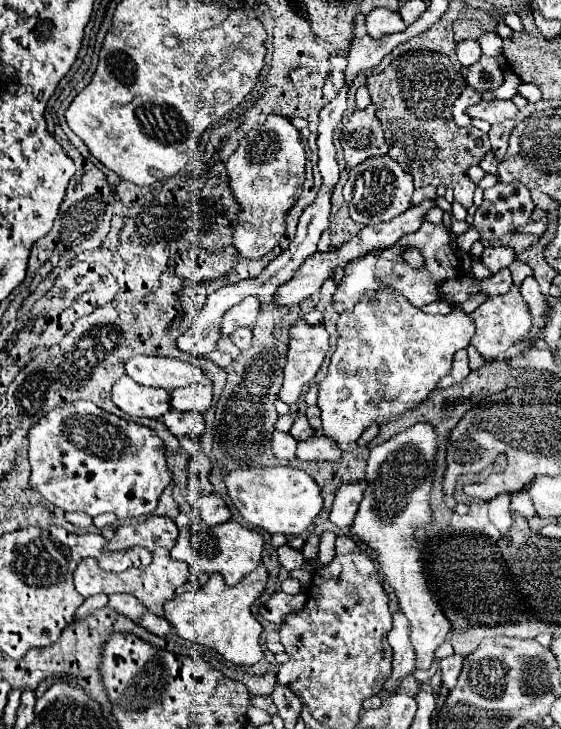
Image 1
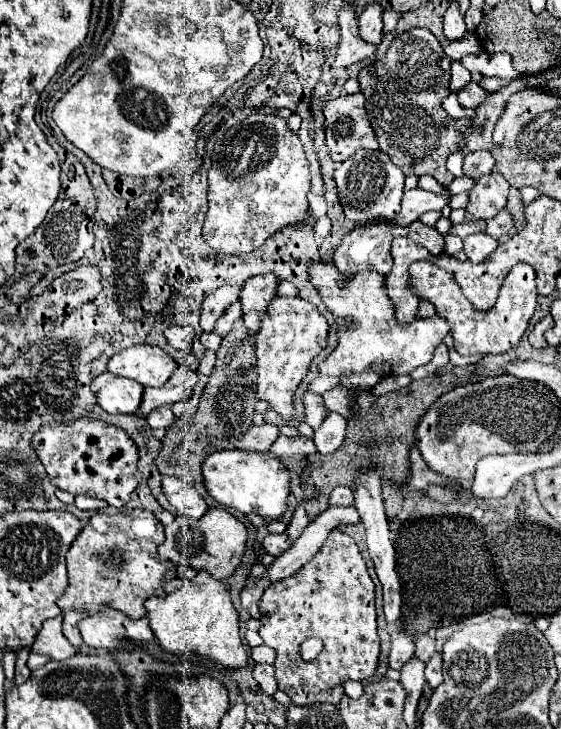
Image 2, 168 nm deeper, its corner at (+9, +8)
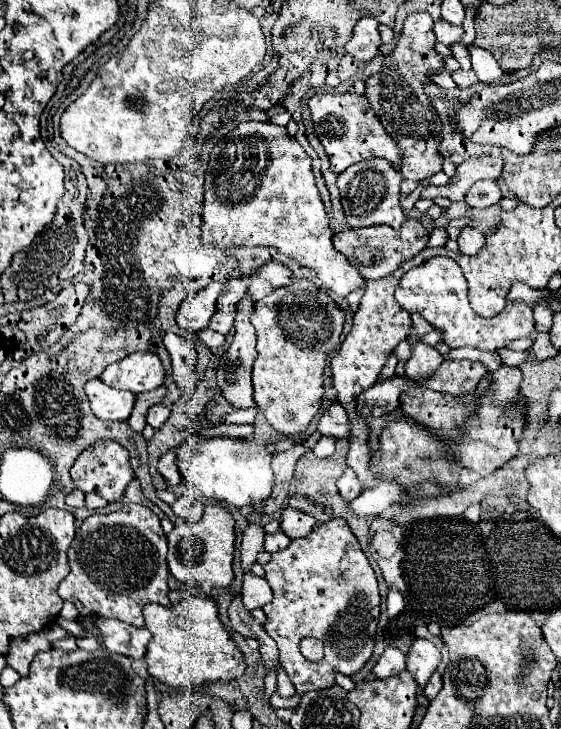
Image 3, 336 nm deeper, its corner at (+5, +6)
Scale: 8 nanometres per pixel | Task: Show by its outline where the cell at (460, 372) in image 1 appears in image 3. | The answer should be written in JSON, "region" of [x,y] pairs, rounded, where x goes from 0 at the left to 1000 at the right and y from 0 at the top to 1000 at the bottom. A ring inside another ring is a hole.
{"region":[[[740,472],[733,477],[733,491],[722,494],[722,510],[725,510],[725,519],[740,521],[740,524],[754,524],[761,519],[772,516],[772,510],[783,505],[783,499],[790,497],[790,488],[761,475],[761,472]]]}

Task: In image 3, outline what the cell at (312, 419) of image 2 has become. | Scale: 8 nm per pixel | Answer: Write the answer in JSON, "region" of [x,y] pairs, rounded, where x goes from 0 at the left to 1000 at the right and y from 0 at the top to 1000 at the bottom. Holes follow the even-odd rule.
{"region":[[[594,551],[583,560],[583,565],[565,579],[565,590],[576,598],[590,598],[597,604],[619,604],[619,598],[626,595],[626,587],[622,587],[619,565],[611,565],[611,557],[604,551]]]}

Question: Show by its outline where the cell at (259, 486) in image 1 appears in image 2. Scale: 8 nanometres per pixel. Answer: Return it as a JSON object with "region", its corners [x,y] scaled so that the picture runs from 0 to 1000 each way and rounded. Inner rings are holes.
{"region":[[[390,617],[365,628],[362,656],[369,675],[398,694],[430,705],[462,705],[465,711],[494,713],[512,702],[519,680],[519,653],[512,639],[472,620],[447,617]]]}

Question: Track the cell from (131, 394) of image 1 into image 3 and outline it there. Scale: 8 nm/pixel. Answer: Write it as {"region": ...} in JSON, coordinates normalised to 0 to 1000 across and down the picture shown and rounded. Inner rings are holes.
{"region":[[[176,519],[152,527],[152,540],[166,568],[176,576],[226,576],[241,551],[234,538],[194,532]]]}

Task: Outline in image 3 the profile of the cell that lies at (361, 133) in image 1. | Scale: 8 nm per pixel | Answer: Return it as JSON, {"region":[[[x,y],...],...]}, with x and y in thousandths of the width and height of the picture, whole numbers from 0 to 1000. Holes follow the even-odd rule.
{"region":[[[579,126],[579,129],[554,132],[547,137],[547,145],[561,173],[561,187],[572,192],[590,219],[590,236],[608,239],[626,225],[654,219],[654,217],[686,217],[690,222],[704,225],[704,230],[711,230],[715,203],[704,198],[697,184],[690,184],[690,178],[683,176],[679,165],[668,159],[651,132],[636,132],[626,126],[619,129]]]}

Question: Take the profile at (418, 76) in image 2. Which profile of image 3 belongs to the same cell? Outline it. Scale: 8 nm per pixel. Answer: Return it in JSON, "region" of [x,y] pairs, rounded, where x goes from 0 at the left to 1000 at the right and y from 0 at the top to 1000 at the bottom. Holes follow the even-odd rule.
{"region":[[[743,16],[725,22],[718,33],[715,52],[701,71],[686,80],[679,99],[665,102],[651,115],[651,132],[661,140],[668,156],[683,167],[686,178],[704,189],[704,195],[718,203],[718,222],[715,239],[733,247],[758,247],[786,233],[786,211],[779,209],[783,200],[783,181],[790,176],[779,154],[772,151],[765,134],[754,126],[754,112],[768,107],[772,99],[793,91],[790,77],[775,71],[775,47],[772,47],[772,27],[761,16]]]}

